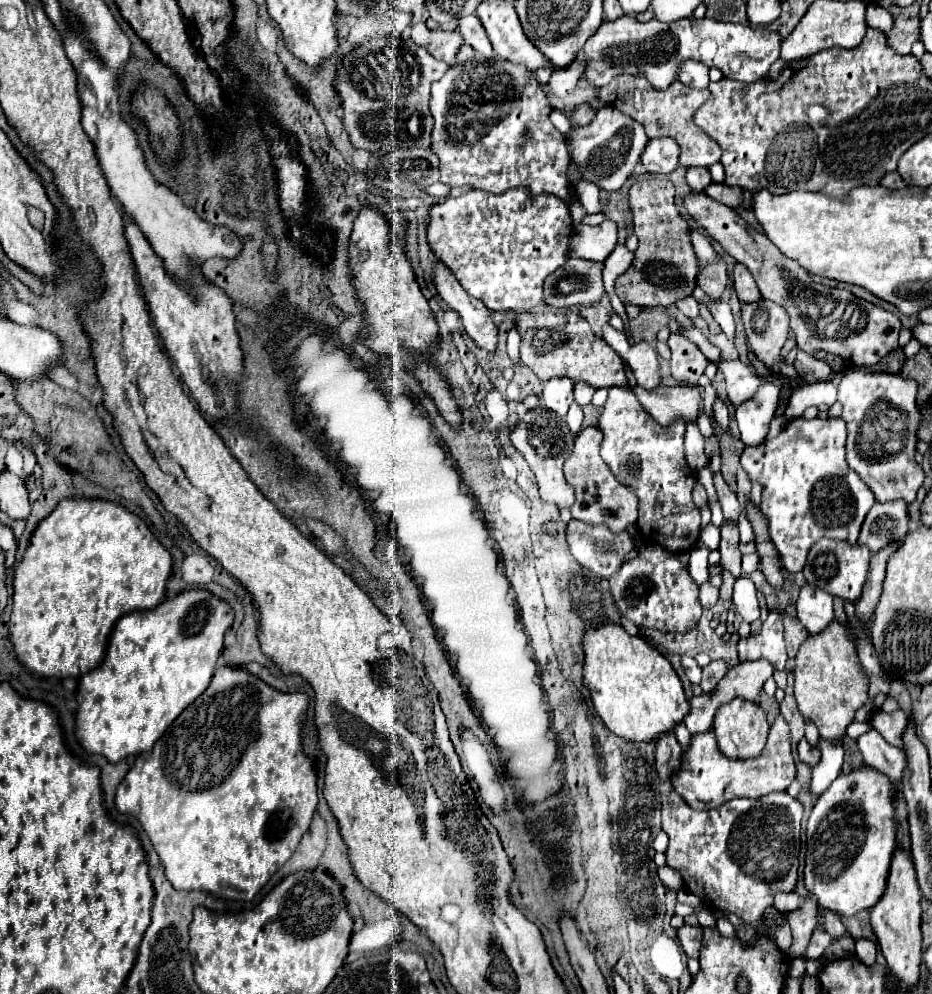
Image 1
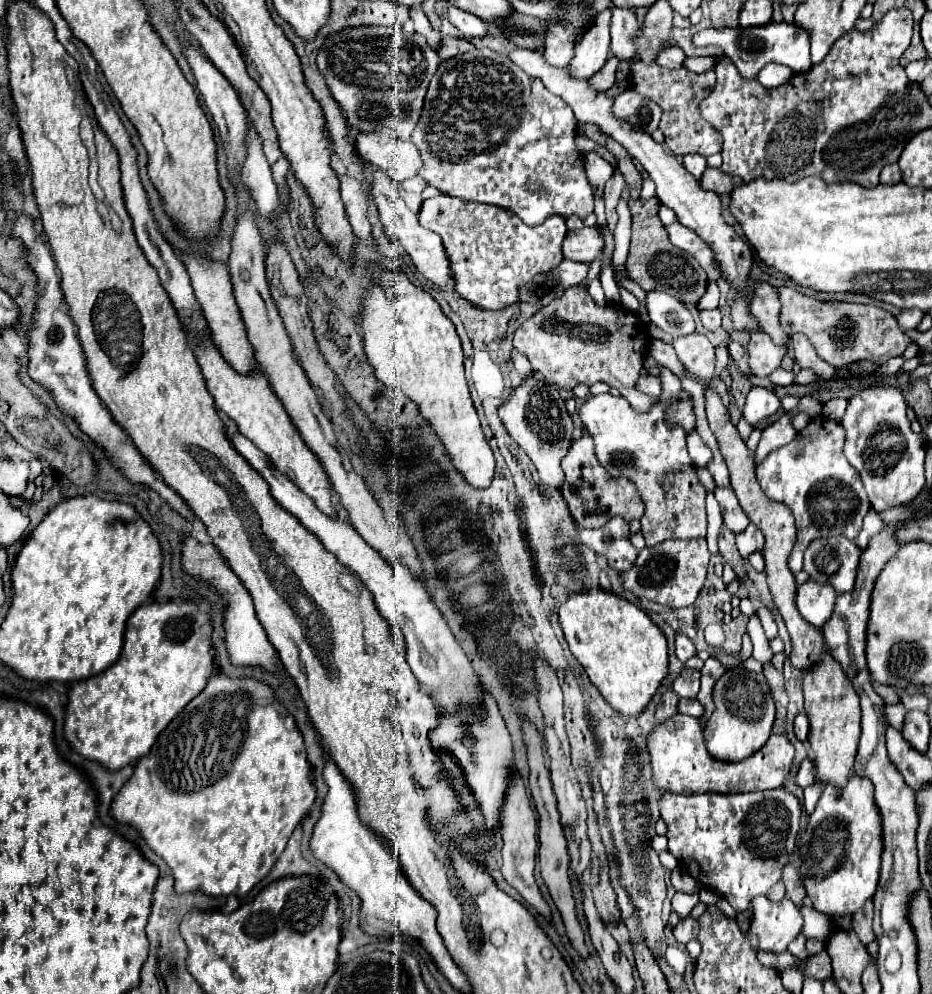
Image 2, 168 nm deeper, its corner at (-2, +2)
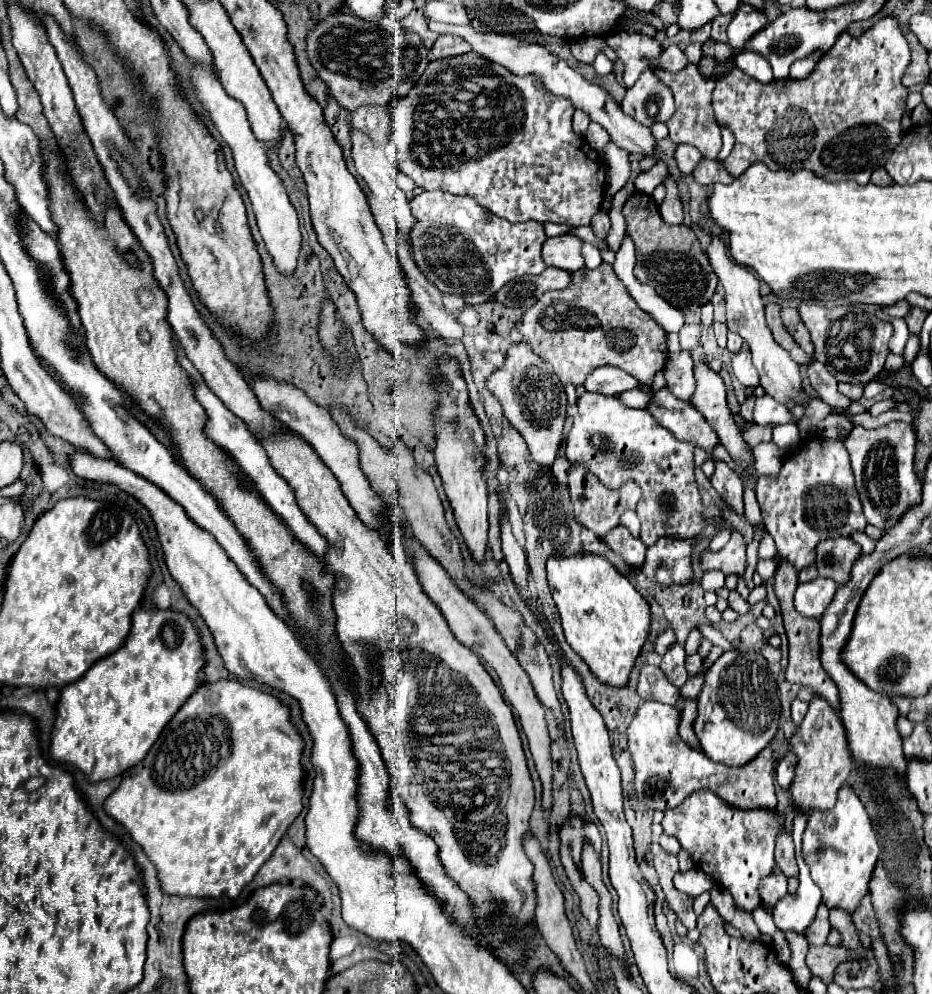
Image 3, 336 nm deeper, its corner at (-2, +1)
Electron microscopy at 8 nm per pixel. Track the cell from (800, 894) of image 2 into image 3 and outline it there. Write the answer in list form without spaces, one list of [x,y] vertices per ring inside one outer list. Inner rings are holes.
[[[782,829],[776,841],[776,865],[786,877],[798,877],[798,865],[794,857],[794,841],[788,831]]]

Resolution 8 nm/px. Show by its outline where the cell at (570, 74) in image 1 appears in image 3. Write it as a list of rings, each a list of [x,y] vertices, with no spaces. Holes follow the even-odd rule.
[[[600,53],[592,65],[594,65],[594,69],[596,69],[598,75],[608,75],[608,73],[612,73],[612,61],[610,61],[604,53]]]

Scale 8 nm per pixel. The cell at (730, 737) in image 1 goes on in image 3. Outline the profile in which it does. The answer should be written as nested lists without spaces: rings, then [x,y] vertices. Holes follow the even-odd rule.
[[[730,649],[726,651],[706,673],[704,687],[698,693],[698,717],[694,719],[694,731],[700,739],[702,751],[716,763],[724,763],[730,767],[742,767],[750,763],[768,743],[774,739],[780,721],[780,697],[776,689],[776,681],[768,669],[768,661],[758,651],[750,649]]]

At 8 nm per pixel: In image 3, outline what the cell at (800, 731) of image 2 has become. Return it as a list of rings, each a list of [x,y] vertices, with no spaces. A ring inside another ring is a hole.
[[[794,699],[792,701],[792,721],[796,723],[796,725],[800,725],[800,721],[804,719],[804,715],[806,715],[806,711],[808,711],[808,705],[806,705],[808,701],[802,701],[802,699]]]

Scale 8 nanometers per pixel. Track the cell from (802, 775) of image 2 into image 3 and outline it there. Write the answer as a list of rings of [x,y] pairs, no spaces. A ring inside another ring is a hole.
[[[788,753],[784,759],[780,759],[778,767],[776,767],[776,781],[782,789],[788,789],[794,777],[794,765],[796,765],[796,757],[792,753]]]

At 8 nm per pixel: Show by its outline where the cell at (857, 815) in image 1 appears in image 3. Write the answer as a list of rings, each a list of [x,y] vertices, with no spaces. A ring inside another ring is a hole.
[[[844,785],[838,791],[838,801],[832,811],[816,811],[810,815],[804,831],[804,859],[810,867],[814,883],[822,891],[822,901],[828,909],[844,909],[854,913],[862,897],[868,893],[868,879],[872,877],[880,845],[872,831],[872,821],[852,787]]]

